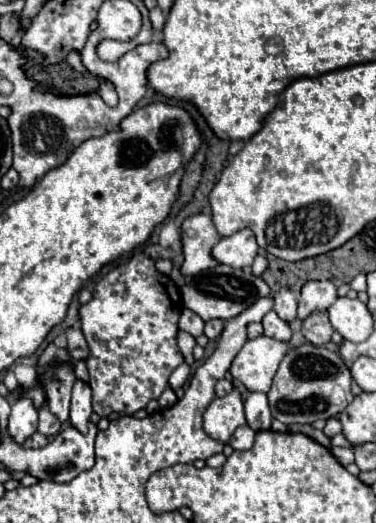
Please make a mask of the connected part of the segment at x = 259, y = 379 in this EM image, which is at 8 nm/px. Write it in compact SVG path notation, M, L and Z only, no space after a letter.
M259 336L255 340L247 340L241 352L235 356L229 372L249 392L267 392L271 388L277 366L287 352L289 344L275 338Z

